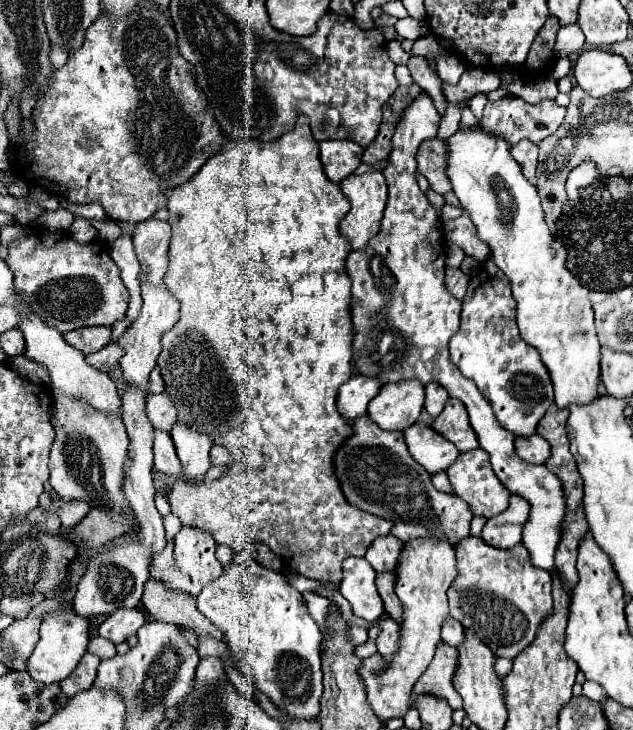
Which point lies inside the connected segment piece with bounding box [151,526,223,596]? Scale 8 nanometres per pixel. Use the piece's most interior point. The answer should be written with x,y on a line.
195,564

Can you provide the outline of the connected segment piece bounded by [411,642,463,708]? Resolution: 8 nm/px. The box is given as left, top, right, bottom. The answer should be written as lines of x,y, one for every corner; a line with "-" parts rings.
439,642
433,662
423,672
419,682
415,682
411,704
419,696
435,696
445,700
451,708
463,708
462,698
453,688
453,680
451,680
455,666
457,666
457,650
451,646
445,646
445,642

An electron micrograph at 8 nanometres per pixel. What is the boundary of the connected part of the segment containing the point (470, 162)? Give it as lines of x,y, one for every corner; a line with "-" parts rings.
481,128
465,132
457,130
457,134
447,140
447,148
447,176
453,184
453,192
477,226
479,238
489,244
493,262
511,280
513,296
517,300
517,324
521,330
521,338
539,350
541,360
553,380
555,404
559,408
567,408
571,404
589,404
593,398
599,396
597,386
601,348
595,332
589,290
567,270
567,250
563,244
555,242
545,224
537,188
527,182
527,178
521,174
521,166
511,158
511,146
503,138
493,138
493,134
487,134

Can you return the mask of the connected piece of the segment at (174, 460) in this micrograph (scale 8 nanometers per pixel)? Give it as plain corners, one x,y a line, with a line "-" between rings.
155,430
153,454
155,454
155,468
159,472
181,478
181,464
179,464
179,458
175,454
175,446
173,446
173,440
171,440
169,432

